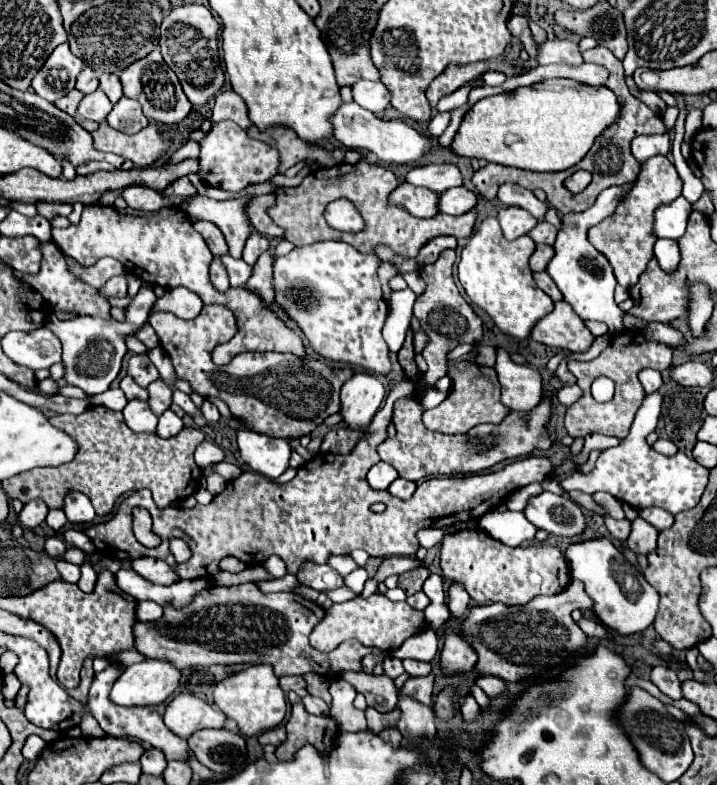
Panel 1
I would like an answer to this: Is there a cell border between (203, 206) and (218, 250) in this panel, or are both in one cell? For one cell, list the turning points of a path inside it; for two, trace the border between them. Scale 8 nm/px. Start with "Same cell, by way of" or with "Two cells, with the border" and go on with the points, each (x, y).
Two cells, with the border (193, 220), (211, 221), (215, 226), (218, 226), (225, 237), (228, 253)

